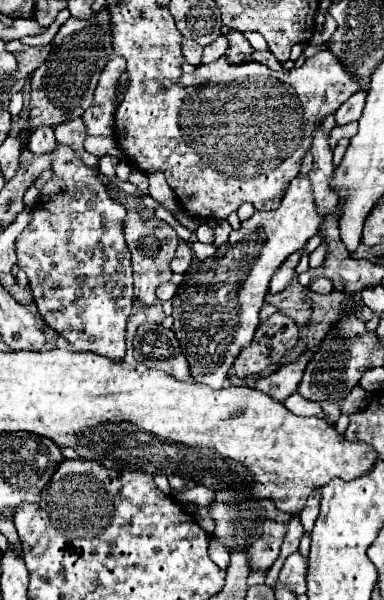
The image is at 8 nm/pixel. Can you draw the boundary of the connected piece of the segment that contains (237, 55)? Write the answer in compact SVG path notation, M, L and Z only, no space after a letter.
M232 31L226 35L228 41L230 41L230 49L226 53L226 59L230 59L230 63L242 63L242 61L248 61L252 59L250 53L252 53L252 45L248 43L248 39L244 37L244 33L238 33L238 31Z

